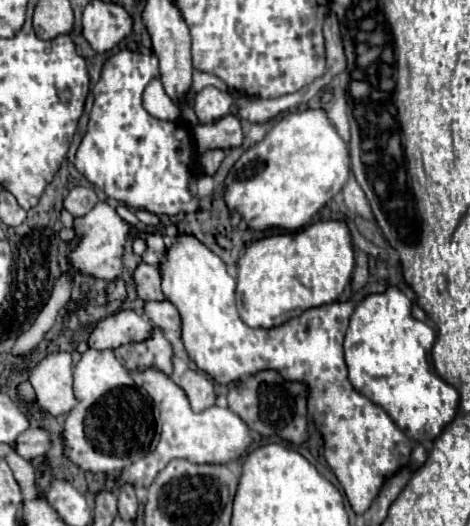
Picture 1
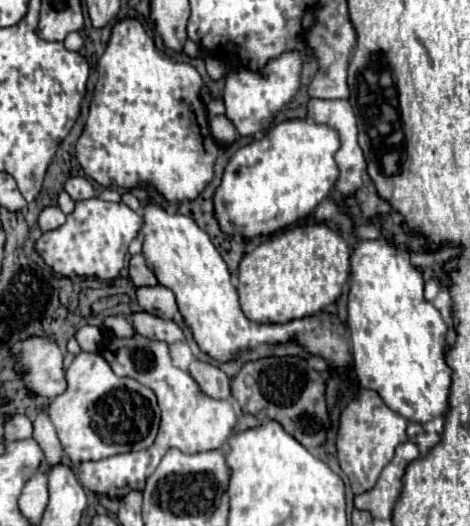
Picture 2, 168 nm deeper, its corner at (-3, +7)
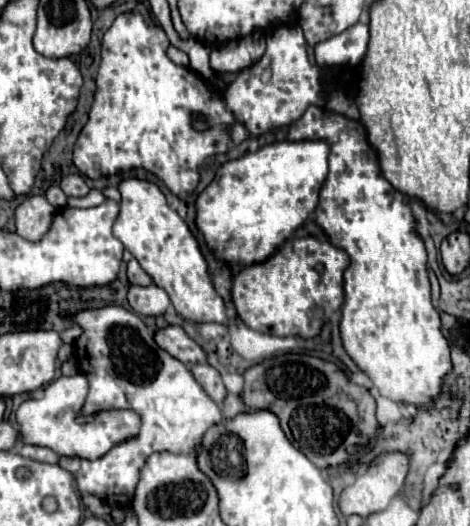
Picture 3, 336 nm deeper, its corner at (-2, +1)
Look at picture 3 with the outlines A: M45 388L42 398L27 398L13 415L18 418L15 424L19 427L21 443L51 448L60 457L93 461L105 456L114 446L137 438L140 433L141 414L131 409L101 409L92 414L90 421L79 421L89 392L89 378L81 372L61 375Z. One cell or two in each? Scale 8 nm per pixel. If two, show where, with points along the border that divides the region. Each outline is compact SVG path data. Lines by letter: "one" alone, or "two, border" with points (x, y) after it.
A: one

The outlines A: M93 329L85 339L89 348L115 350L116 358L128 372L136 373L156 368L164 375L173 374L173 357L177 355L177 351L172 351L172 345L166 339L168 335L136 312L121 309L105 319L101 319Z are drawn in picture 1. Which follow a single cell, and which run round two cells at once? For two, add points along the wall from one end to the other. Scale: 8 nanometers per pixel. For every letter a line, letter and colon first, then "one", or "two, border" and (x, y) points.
A: two, border (152, 325), (145, 338), (139, 341), (124, 343), (115, 350)

